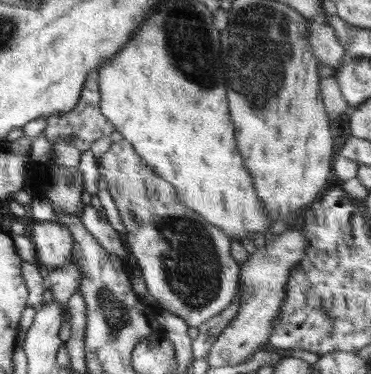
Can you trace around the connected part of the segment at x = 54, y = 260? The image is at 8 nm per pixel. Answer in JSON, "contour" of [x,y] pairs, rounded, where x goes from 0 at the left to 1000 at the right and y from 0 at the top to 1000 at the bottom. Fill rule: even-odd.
{"contour":[[[97,594],[81,642],[92,647],[105,709],[151,719],[194,698],[194,620],[162,594]]]}

